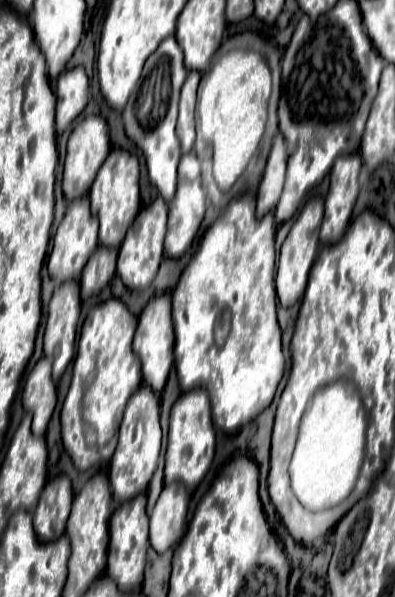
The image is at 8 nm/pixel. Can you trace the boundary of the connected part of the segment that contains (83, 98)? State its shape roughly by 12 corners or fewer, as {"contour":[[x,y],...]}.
{"contour":[[81,66],[55,82],[57,132],[87,106],[89,82]]}

